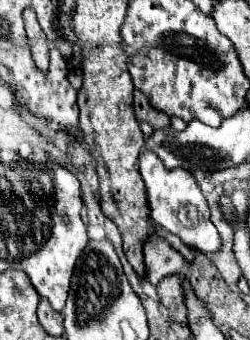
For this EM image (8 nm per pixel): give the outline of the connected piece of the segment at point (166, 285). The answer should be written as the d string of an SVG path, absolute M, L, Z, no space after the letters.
M171 274L157 284L157 294L161 302L169 308L171 320L177 320L177 322L187 322L183 280L185 280L185 274Z

